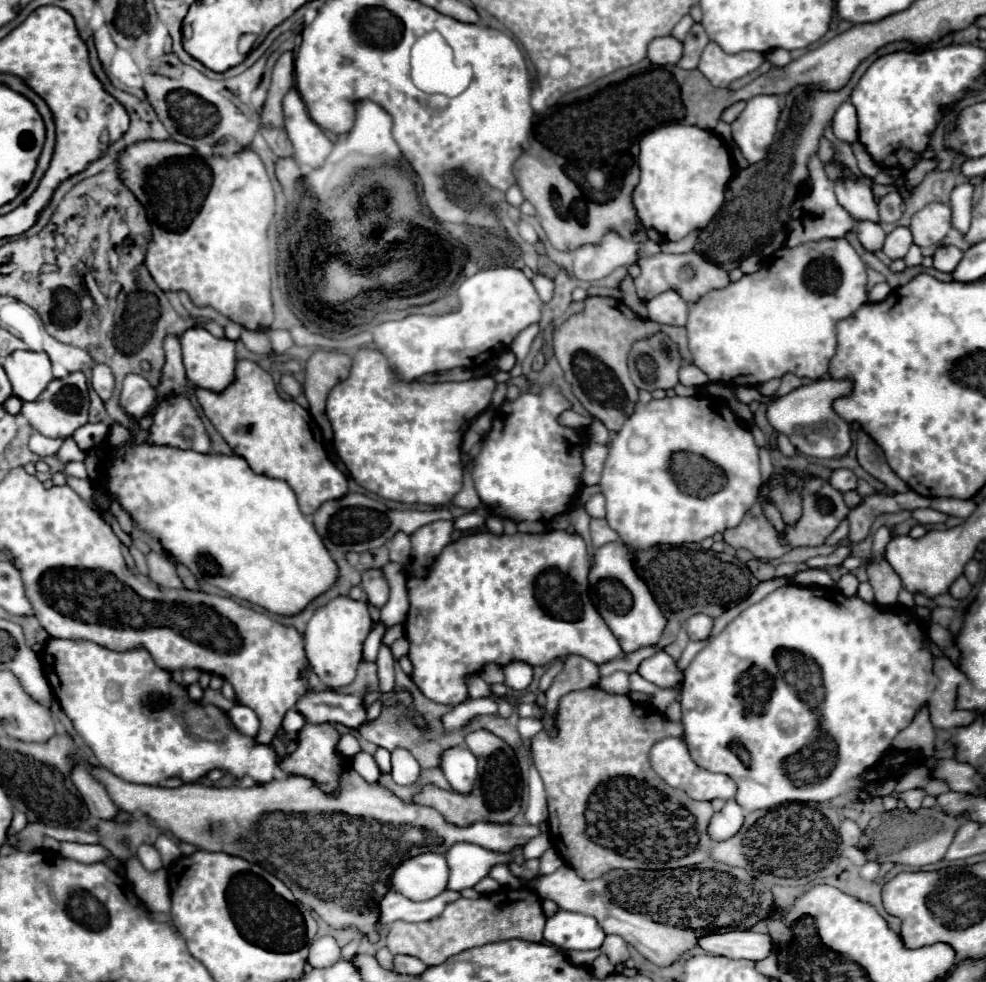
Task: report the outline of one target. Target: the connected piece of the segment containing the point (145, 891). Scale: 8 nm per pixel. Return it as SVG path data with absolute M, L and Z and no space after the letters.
M132 856L124 862L126 878L132 884L136 896L144 900L150 912L170 912L170 888L168 888L168 872L156 870L148 872L142 862Z

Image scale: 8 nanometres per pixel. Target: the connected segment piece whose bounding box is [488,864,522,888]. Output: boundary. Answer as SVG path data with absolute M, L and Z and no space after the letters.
M494 864L494 866L490 868L488 876L494 878L496 882L500 882L502 886L510 886L510 888L520 888L520 886L522 886L522 882L520 882L516 876L512 876L512 874L508 872L506 864Z

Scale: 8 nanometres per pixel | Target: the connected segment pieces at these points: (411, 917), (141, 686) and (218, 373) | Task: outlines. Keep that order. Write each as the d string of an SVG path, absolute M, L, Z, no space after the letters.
M386 892L384 898L378 902L378 926L384 924L392 924L396 920L404 920L404 922L422 922L422 920L432 920L434 916L440 916L440 912L444 910L446 904L454 902L456 898L460 898L458 892L442 892L440 896L426 900L426 902L412 902L406 896L398 894L398 892Z
M50 638L40 654L40 662L52 686L54 698L72 720L74 730L92 748L100 764L122 780L158 786L166 778L176 776L184 782L196 782L210 770L222 768L238 778L248 776L260 784L266 784L278 770L278 760L270 746L254 744L254 738L242 736L220 708L200 706L200 702L190 700L186 688L176 684L170 672L158 668L152 656L142 648L132 652L114 652L84 640L72 642Z
M190 328L180 336L182 356L186 366L186 378L192 382L194 388L204 388L210 392L224 392L234 382L234 342L228 338L214 338L204 328Z

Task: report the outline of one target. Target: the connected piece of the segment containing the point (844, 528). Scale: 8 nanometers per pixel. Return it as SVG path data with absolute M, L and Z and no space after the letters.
M842 520L842 524L832 532L832 536L826 540L826 544L838 544L838 542L846 540L846 536L848 536L848 528L850 528L850 522L848 522L848 520Z

